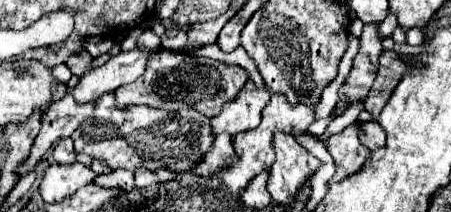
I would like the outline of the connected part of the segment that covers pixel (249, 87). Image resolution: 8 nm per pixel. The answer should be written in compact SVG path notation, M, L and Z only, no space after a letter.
M251 80L243 86L243 90L235 96L235 100L227 102L217 116L211 118L211 128L215 134L227 132L231 136L253 130L261 122L261 110L267 106L271 94L267 90L257 88Z

